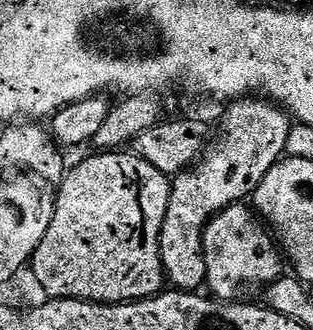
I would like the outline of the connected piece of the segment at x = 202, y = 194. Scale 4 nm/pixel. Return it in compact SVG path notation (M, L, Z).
M262 97L239 98L233 100L223 119L218 141L205 150L195 167L177 174L170 187L170 202L164 215L164 223L160 231L160 255L162 256L162 272L165 280L170 281L175 290L198 291L206 285L206 252L202 236L206 225L217 213L224 211L229 205L237 205L253 198L264 176L286 153L288 135L292 119L281 106Z

